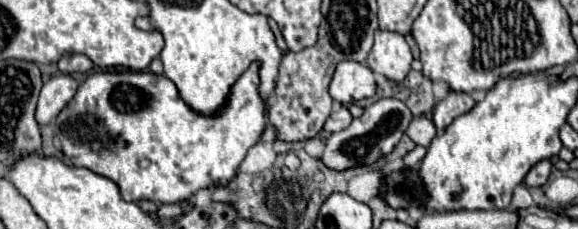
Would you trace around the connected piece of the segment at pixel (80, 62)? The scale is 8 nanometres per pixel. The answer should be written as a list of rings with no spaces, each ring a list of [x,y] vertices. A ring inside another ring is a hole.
[[[68,55],[68,57],[62,57],[58,61],[58,69],[62,73],[78,73],[78,71],[90,71],[94,67],[94,63],[84,57],[84,55]]]

